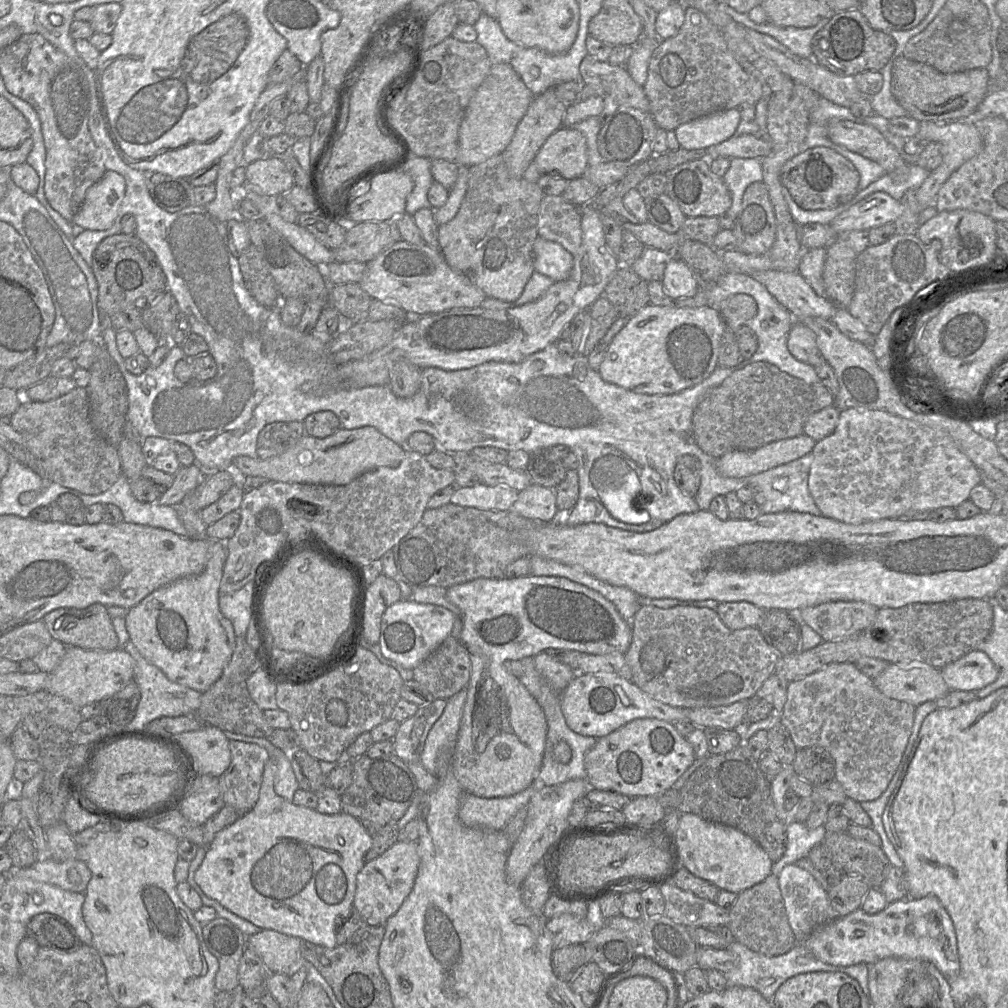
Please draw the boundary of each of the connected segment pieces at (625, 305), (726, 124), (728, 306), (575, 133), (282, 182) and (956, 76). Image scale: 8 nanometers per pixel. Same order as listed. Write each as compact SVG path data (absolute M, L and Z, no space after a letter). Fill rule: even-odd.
M619 266L605 286L603 296L614 306L619 318L631 318L649 304L647 281L630 266Z
M733 108L681 124L675 134L681 148L707 149L729 139L741 121L739 110Z
M735 294L725 299L718 307L727 329L736 331L745 326L757 314L756 301L747 294Z
M562 126L546 139L534 162L541 175L559 175L566 180L581 177L589 165L586 138L579 130Z
M269 156L246 165L246 182L257 187L269 197L285 195L294 186L294 181L284 160Z
M903 56L896 58L892 68L891 92L906 110L907 116L919 121L949 123L970 117L988 94L987 68L956 73L941 73L932 66Z

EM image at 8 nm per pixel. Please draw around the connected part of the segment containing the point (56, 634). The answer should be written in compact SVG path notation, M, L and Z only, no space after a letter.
M99 603L84 609L58 608L42 621L51 637L67 647L112 651L119 648L119 643L106 608Z

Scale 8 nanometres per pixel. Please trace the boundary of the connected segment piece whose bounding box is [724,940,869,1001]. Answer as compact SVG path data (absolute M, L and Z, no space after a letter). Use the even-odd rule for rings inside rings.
M734 940L727 948L736 955L736 966L725 972L728 986L745 986L758 990L767 1000L771 1000L776 990L787 979L804 972L829 971L843 972L858 981L861 988L869 996L868 965L858 963L850 966L836 966L819 960L803 944L796 944L788 952L777 956L766 956L750 950L739 941Z

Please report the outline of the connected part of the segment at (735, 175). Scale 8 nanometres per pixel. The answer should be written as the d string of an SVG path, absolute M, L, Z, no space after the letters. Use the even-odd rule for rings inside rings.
M730 158L730 167L722 178L728 188L732 203L727 211L737 218L746 188L763 180L763 158Z

